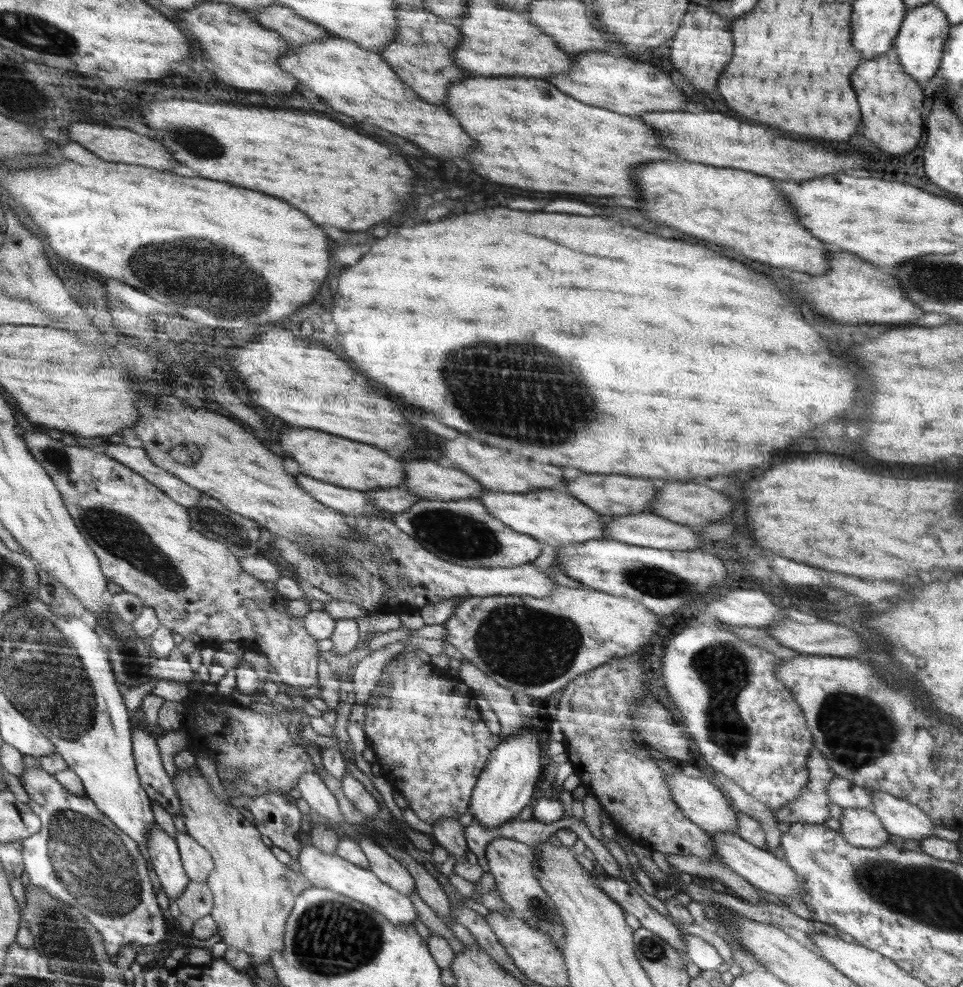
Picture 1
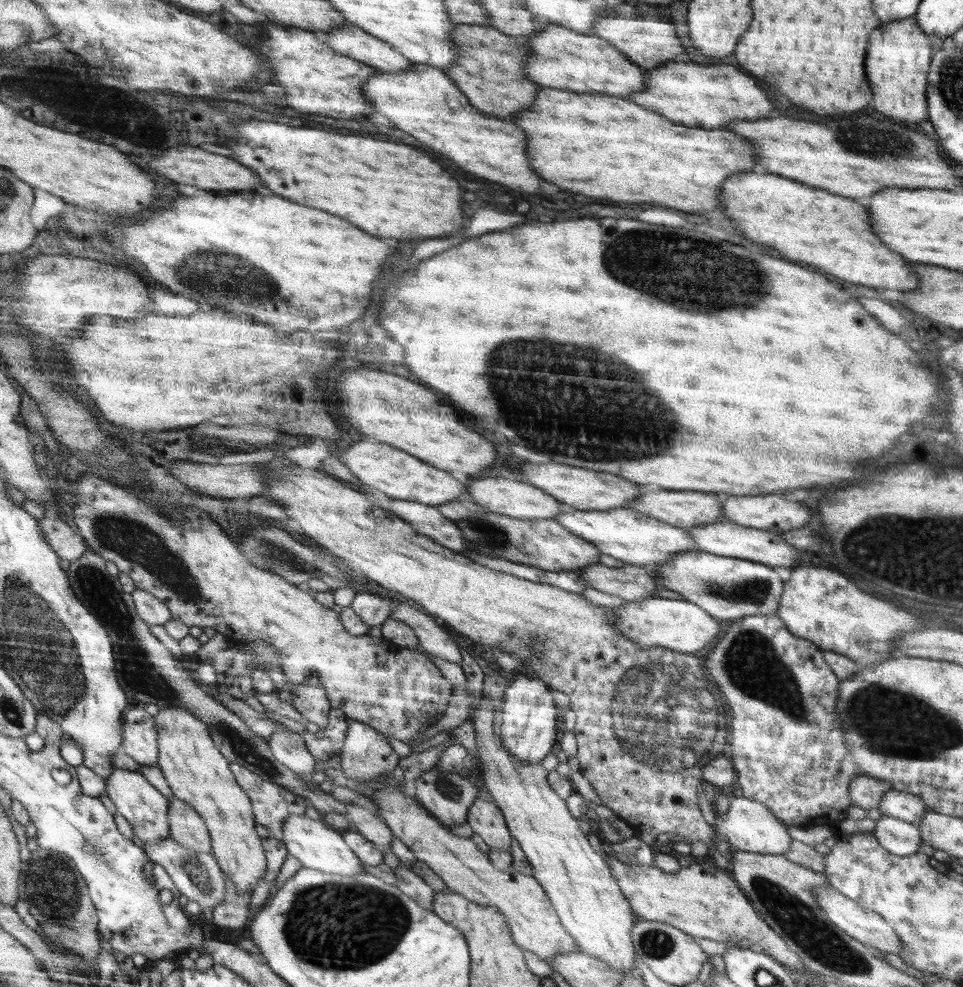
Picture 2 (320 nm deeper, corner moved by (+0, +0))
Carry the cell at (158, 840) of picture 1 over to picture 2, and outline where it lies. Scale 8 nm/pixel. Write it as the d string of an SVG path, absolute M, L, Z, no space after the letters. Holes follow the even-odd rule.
M116 768L114 773L107 778L105 792L107 792L110 800L114 802L117 811L132 824L136 836L144 843L170 837L171 827L167 813L170 808L169 800L152 786L142 773Z

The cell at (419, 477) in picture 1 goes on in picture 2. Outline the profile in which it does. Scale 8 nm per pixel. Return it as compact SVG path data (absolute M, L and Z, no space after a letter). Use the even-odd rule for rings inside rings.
M480 478L480 480L472 480L468 482L468 496L472 498L472 502L485 507L486 510L512 518L522 518L524 520L533 520L533 518L552 519L561 514L567 506L561 503L556 497L548 494L540 487L526 482L524 480L516 482L516 480L506 480L506 478Z

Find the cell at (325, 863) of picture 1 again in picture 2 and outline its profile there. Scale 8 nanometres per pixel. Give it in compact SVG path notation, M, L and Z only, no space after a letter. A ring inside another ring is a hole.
M305 814L290 815L284 819L281 831L288 853L294 855L306 868L346 876L364 872L361 860L343 839L343 832L333 829L322 820L311 819Z

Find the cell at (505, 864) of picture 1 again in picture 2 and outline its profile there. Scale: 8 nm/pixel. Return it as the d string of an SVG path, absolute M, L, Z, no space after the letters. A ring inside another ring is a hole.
M477 798L469 808L467 823L473 832L478 834L488 846L510 851L512 836L506 828L502 811L497 804Z

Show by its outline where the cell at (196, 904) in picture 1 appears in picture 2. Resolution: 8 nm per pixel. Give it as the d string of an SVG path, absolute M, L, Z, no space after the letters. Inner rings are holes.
M172 837L145 843L144 850L147 850L147 855L148 858L151 859L151 862L164 866L173 882L178 887L182 899L186 902L196 902L203 910L204 908L215 907L224 900L226 890L223 872L211 852L201 853L193 851L188 847L182 846Z

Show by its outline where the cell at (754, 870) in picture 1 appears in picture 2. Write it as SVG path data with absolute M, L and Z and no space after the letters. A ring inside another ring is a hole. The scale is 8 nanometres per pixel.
M817 886L812 891L816 896L816 902L823 908L828 920L831 920L838 928L848 933L852 938L858 939L866 947L874 947L880 952L901 954L903 942L898 938L894 929L880 916L871 910L860 906L858 902L847 898L832 886Z

